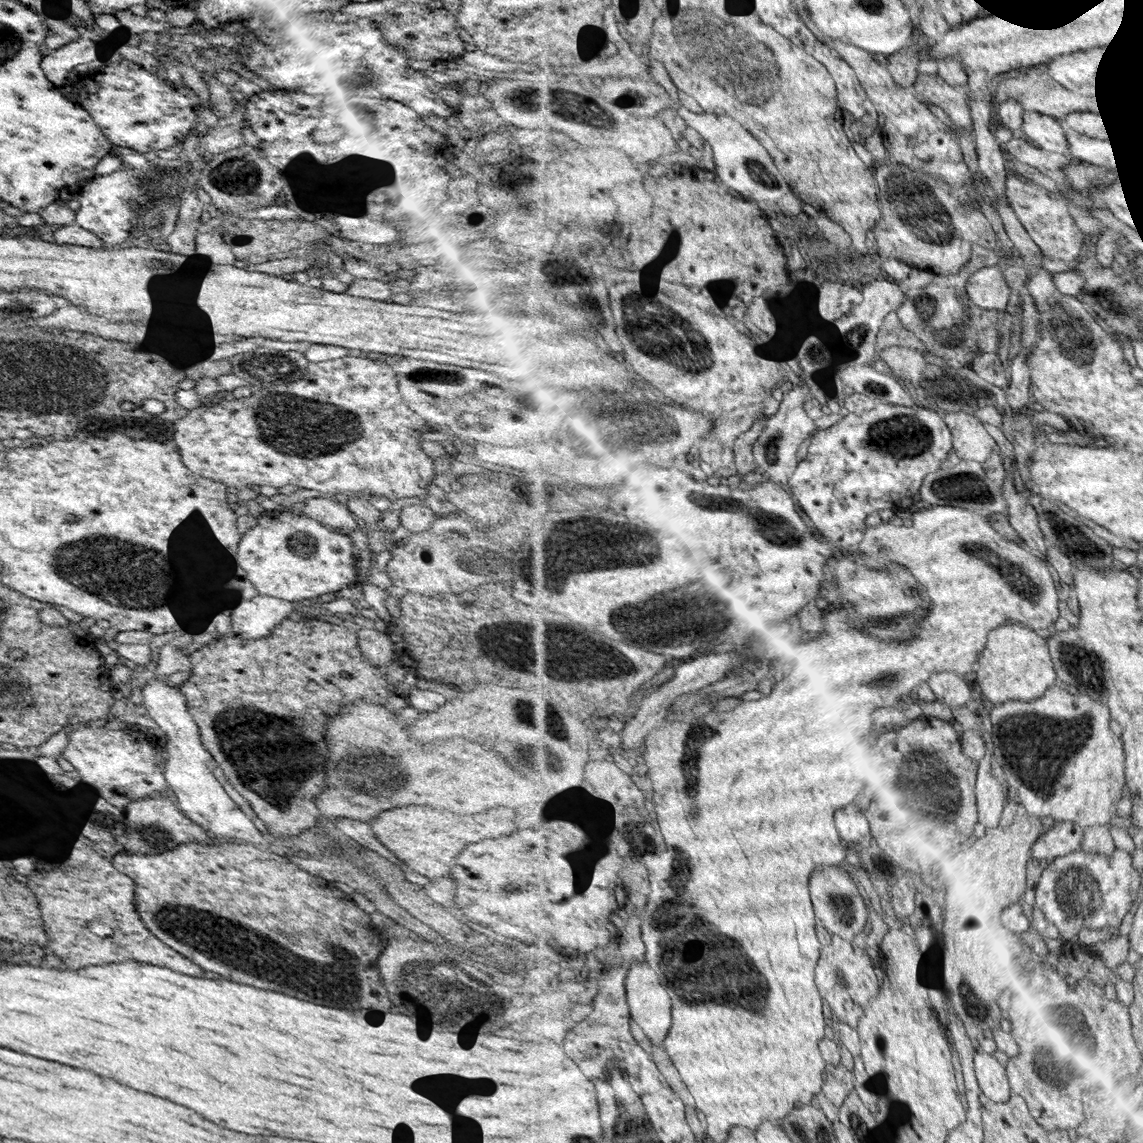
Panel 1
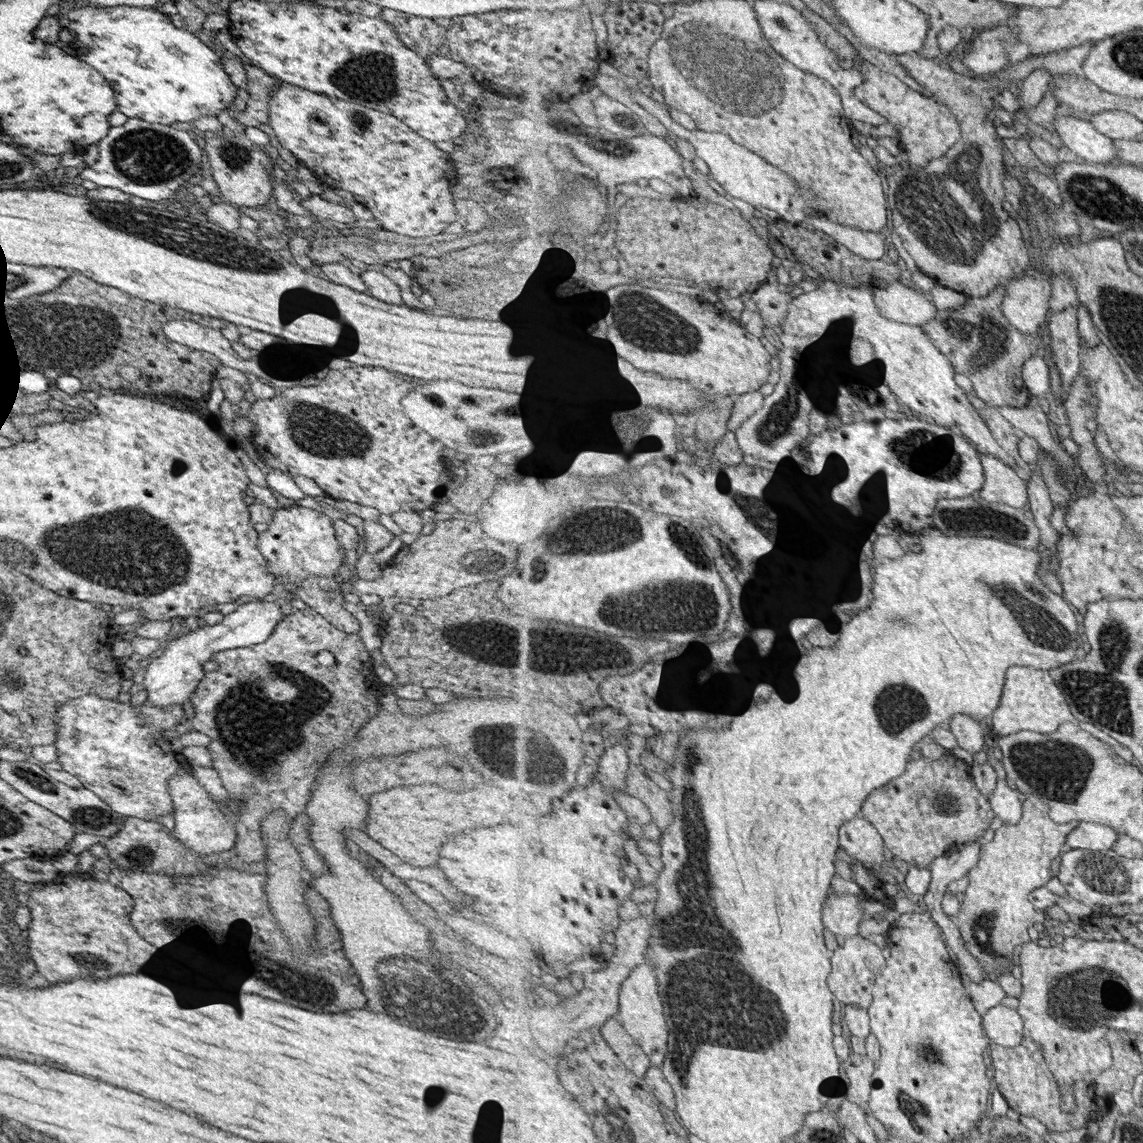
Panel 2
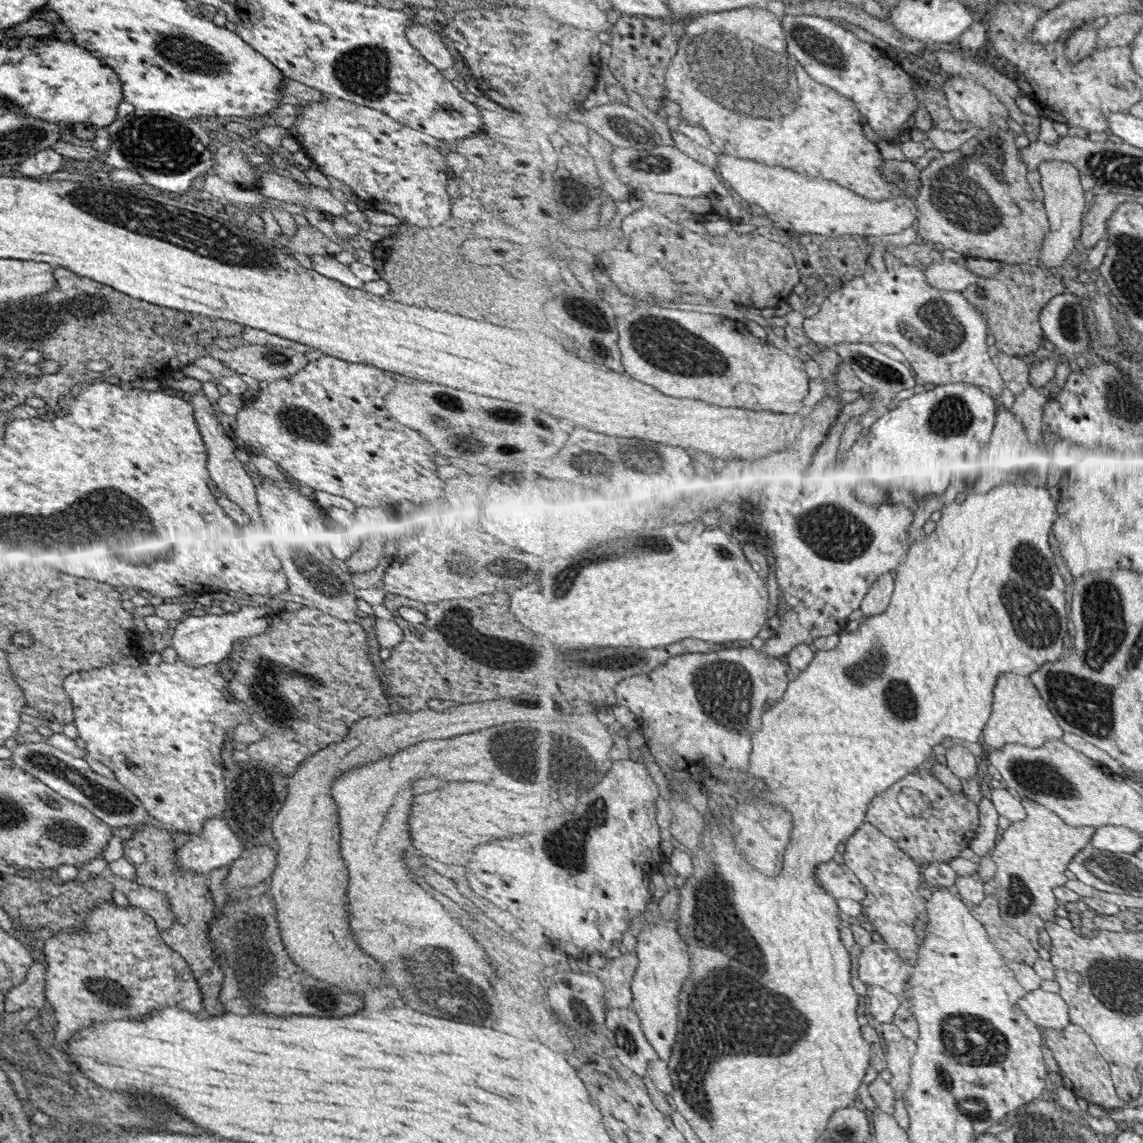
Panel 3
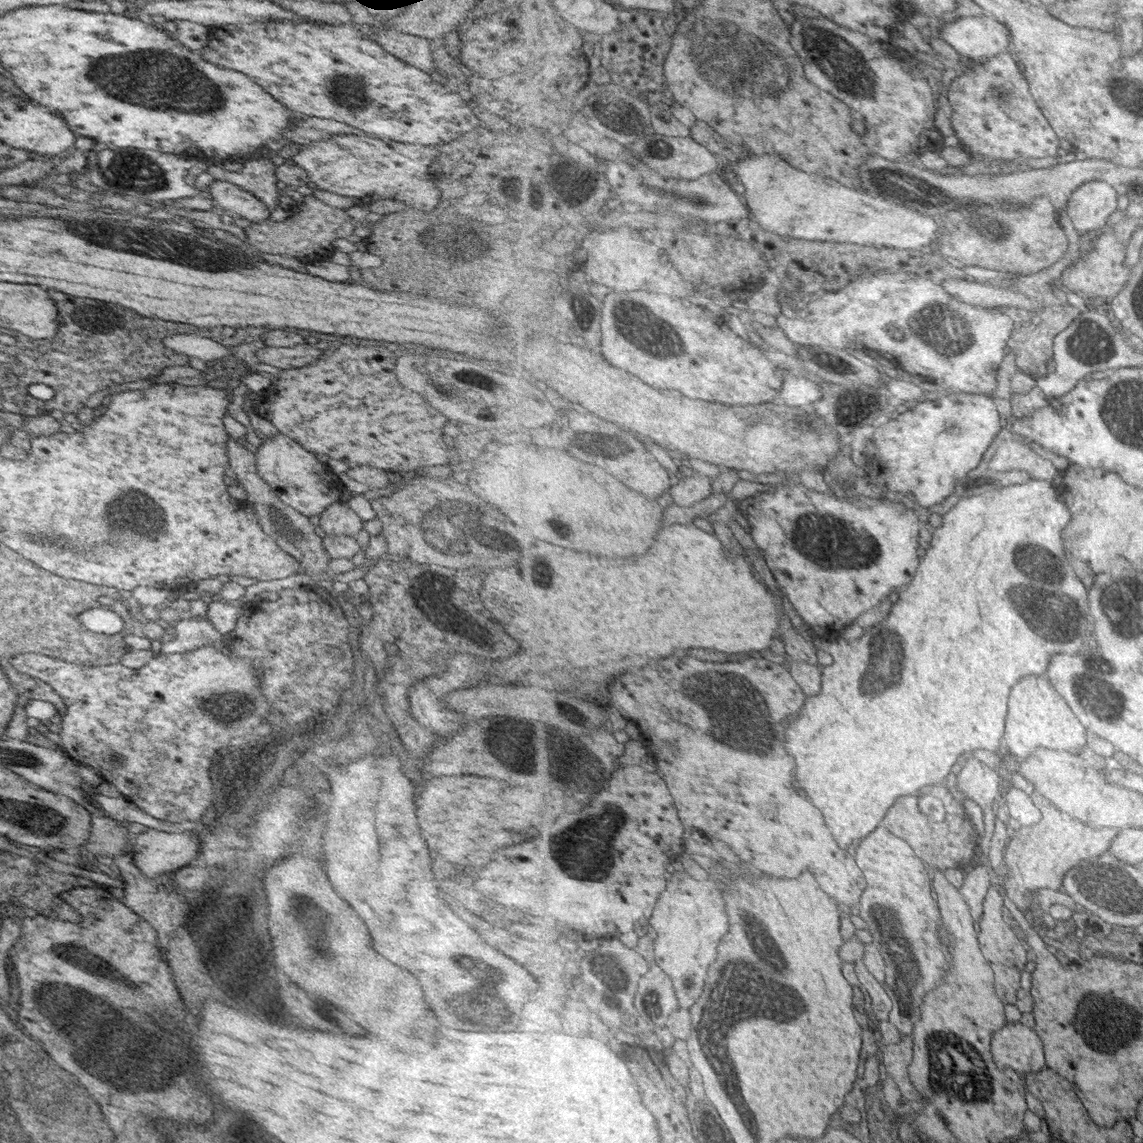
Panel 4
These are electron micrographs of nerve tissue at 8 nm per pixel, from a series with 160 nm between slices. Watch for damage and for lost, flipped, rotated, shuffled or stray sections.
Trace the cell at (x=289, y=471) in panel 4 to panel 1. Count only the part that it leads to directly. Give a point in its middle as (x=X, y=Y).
(x=284, y=555)

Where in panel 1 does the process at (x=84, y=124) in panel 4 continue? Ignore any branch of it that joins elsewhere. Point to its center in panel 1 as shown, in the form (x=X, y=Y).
(x=136, y=110)

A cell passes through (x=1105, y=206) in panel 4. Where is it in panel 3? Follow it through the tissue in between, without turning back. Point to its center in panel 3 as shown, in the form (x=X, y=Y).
(x=1065, y=198)

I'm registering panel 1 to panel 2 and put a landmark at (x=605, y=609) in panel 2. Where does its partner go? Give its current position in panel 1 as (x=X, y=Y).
(x=621, y=624)

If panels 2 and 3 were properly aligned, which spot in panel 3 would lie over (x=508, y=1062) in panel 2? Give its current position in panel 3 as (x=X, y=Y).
(x=513, y=1049)

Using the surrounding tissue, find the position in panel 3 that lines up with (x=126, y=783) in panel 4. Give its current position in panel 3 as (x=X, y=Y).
(x=142, y=791)

